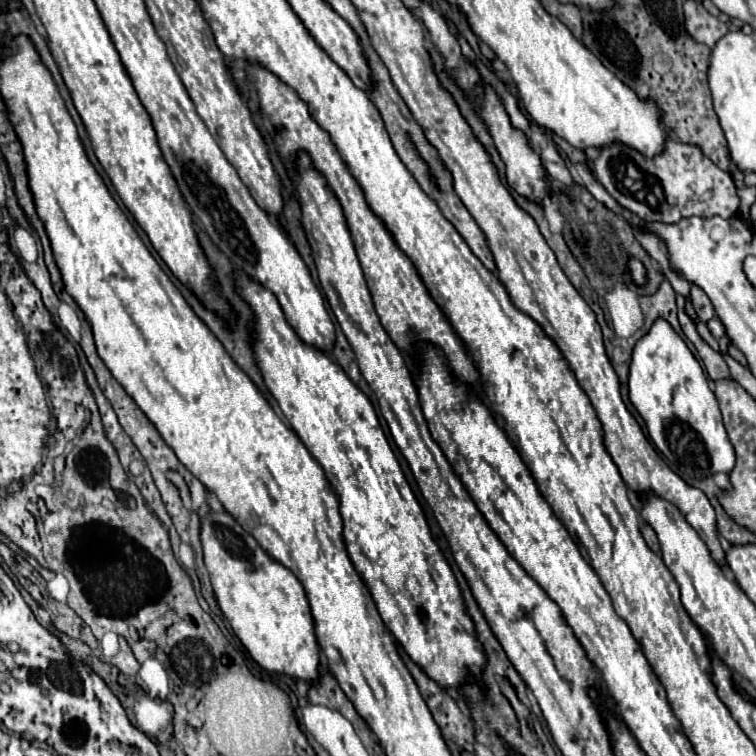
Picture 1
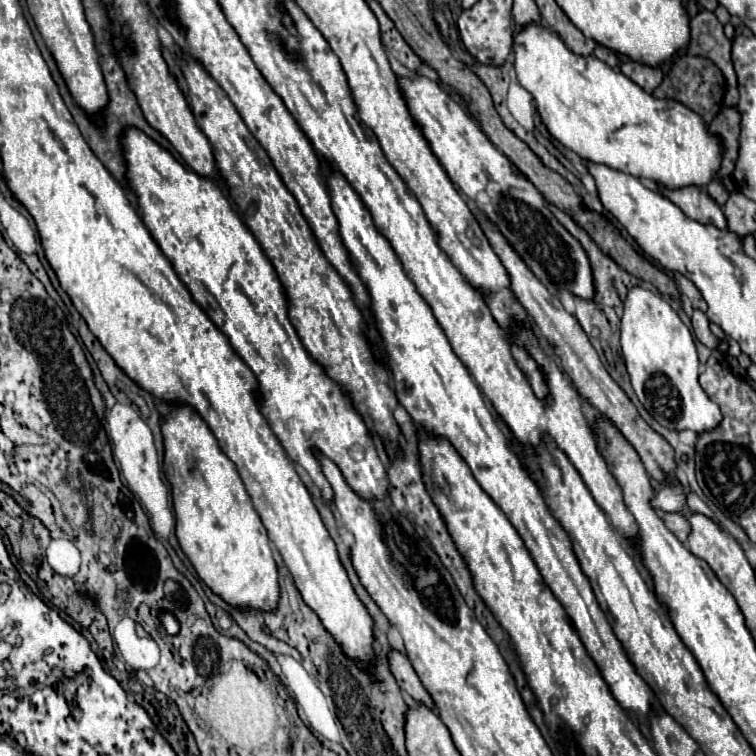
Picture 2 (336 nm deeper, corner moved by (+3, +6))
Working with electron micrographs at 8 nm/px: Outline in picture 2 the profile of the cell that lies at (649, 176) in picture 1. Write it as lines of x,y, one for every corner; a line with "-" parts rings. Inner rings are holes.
684,187
684,189
660,189
672,203
676,203
688,217
700,223
710,223
716,225
718,229
726,229
726,217
722,209
716,205
712,197
708,197
704,191
698,187

